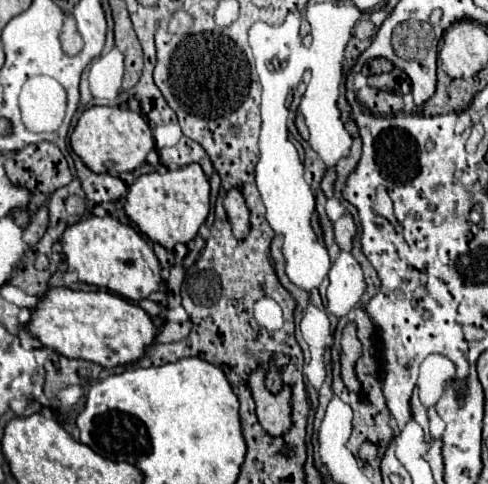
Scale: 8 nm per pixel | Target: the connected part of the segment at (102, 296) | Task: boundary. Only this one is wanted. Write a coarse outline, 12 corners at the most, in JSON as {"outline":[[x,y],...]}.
{"outline":[[49,288],[29,332],[105,368],[145,356],[161,332],[109,292]]}

